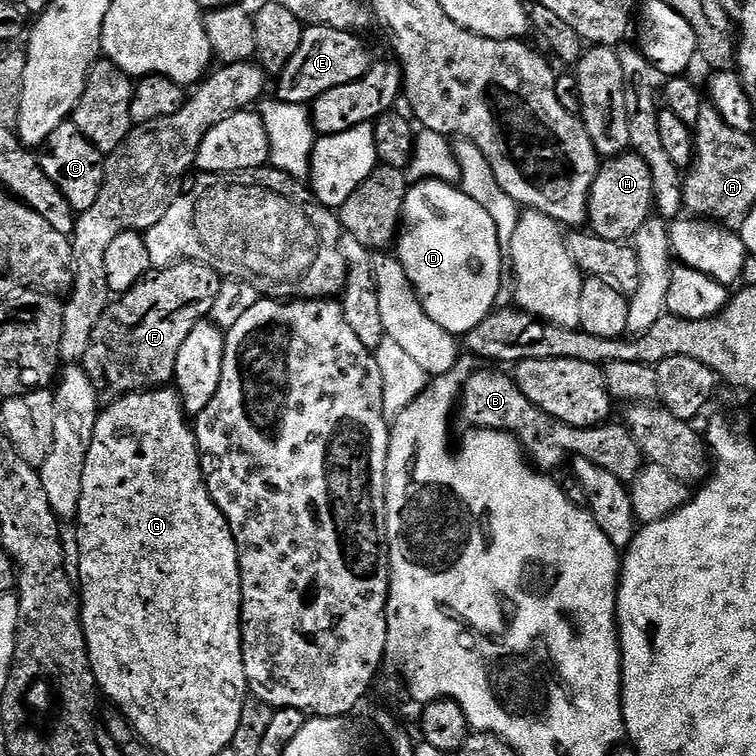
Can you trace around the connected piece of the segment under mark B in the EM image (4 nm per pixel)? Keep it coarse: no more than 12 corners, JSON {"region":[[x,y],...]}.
{"region":[[511,375],[460,389],[469,429],[511,432],[555,473],[577,456],[635,480],[644,452],[623,423],[575,428],[548,416]]}

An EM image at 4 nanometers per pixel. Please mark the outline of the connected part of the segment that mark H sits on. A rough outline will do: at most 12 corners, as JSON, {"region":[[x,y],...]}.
{"region":[[635,154],[601,163],[587,227],[628,242],[654,212],[654,178]]}

